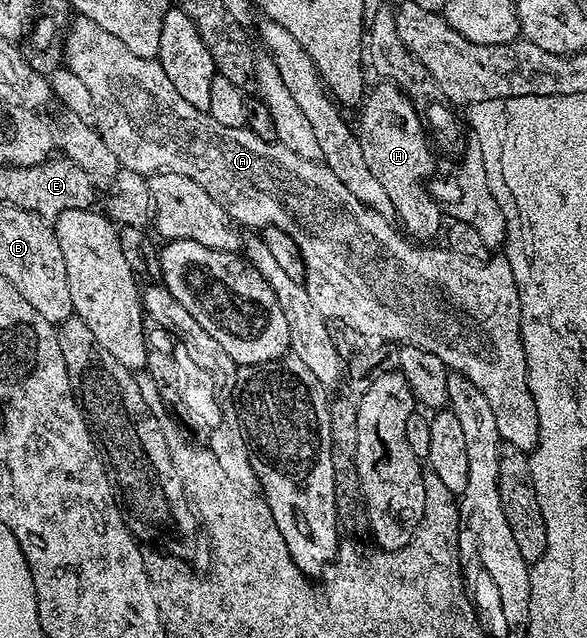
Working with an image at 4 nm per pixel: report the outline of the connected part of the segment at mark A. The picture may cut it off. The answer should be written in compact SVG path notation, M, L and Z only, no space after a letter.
M77 16L68 25L67 31L63 36L64 63L78 78L83 78L87 90L91 90L91 98L95 98L95 106L97 107L95 127L100 132L103 142L107 142L111 154L115 154L115 158L120 162L125 172L142 174L174 172L175 174L183 174L187 178L191 178L191 182L203 186L203 190L207 190L207 194L211 194L211 198L215 198L215 202L219 202L219 206L223 206L223 210L229 215L230 220L238 225L244 226L246 229L249 227L249 230L278 228L287 234L291 234L291 238L295 238L295 246L299 246L299 254L305 263L304 286L307 294L311 294L311 302L315 302L315 306L319 306L319 310L326 318L333 322L342 320L347 327L354 328L355 331L362 332L365 336L374 336L377 340L401 340L400 342L414 344L431 354L435 354L445 363L446 368L454 373L466 376L471 382L475 382L475 386L479 386L479 390L483 390L483 398L487 398L487 402L491 406L491 414L495 414L495 426L499 426L502 441L523 450L526 454L532 453L533 449L537 447L537 411L535 410L535 398L529 389L529 371L525 361L525 347L521 341L519 290L515 286L515 274L511 274L509 260L504 254L490 255L488 259L482 262L481 260L467 258L463 254L455 254L448 246L441 246L429 256L429 264L433 267L433 272L425 272L424 254L413 252L412 246L414 247L414 245L396 227L394 227L395 229L392 228L391 220L376 213L363 202L359 202L355 195L351 194L347 187L335 178L335 174L326 164L303 158L299 154L287 150L280 142L259 138L248 126L228 128L222 126L220 122L215 122L215 118L211 118L208 112L191 106L191 102L186 102L179 94L179 90L175 90L175 86L171 86L171 78L167 78L160 60L148 60L147 58L139 58L139 54L131 54L131 50L127 50L127 46L123 46L123 42L119 42L119 38L115 38L115 34L107 34L107 30L103 30L103 26L91 22L87 17Z

